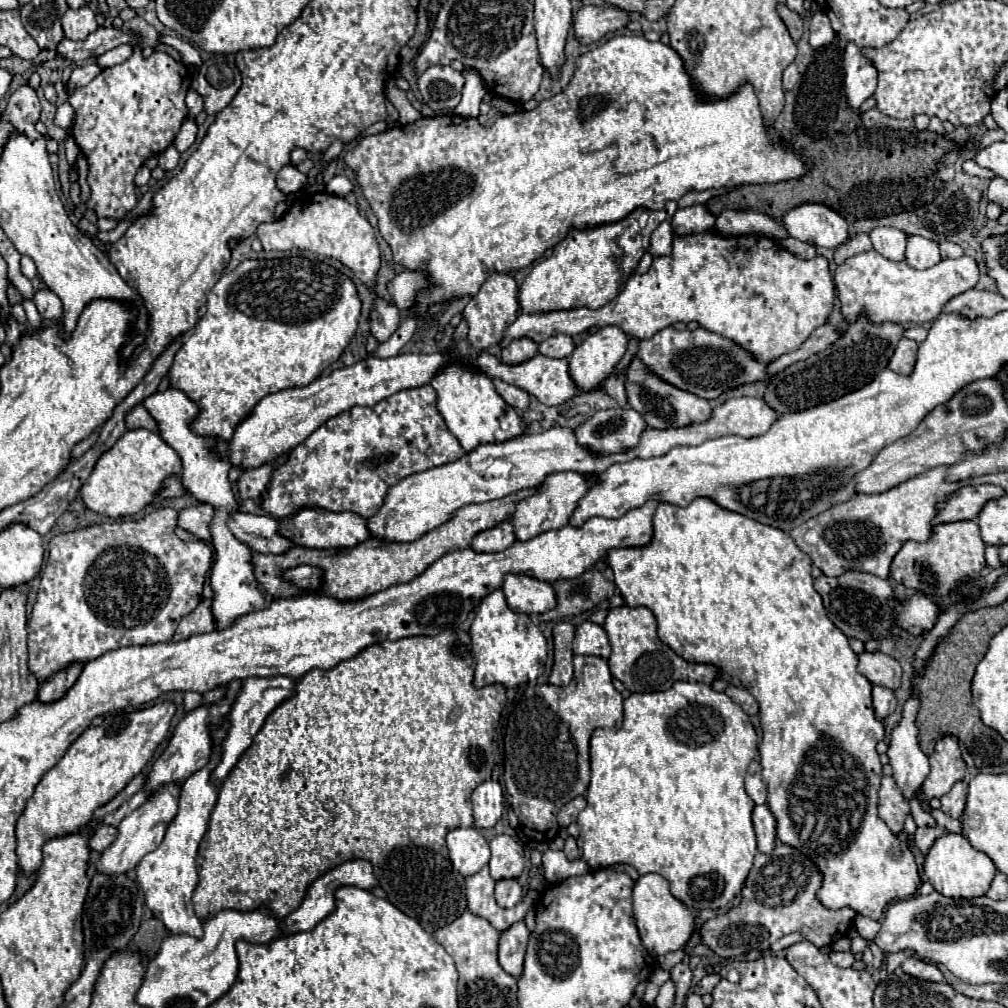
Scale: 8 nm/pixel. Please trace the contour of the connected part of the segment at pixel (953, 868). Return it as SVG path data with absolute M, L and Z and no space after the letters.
M945 833L943 837L939 837L933 843L933 847L929 849L929 855L925 857L923 871L925 871L925 877L931 881L931 885L941 895L963 897L963 899L985 895L991 887L995 873L997 873L995 863L991 861L989 855L973 849L971 843L963 835L955 835L955 833Z

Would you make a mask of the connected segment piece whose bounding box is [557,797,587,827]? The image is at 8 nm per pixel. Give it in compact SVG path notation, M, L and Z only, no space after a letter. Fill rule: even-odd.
M575 797L575 799L571 799L565 807L561 807L561 811L559 811L559 815L557 815L557 823L561 825L561 827L569 827L571 823L575 823L577 821L577 815L585 809L585 797Z

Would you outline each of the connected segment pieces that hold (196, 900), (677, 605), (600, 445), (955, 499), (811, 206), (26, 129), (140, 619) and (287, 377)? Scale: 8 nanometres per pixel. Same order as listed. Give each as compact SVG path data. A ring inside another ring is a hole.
M449 629L433 637L405 637L397 641L375 643L363 649L357 657L349 661L341 661L333 669L327 669L327 671L315 669L303 675L297 683L295 695L283 701L267 717L261 731L253 737L251 747L241 755L237 765L221 783L221 793L209 819L209 831L201 841L199 855L197 855L199 885L193 893L193 905L195 905L197 917L209 919L221 909L251 911L261 905L269 907L269 911L275 917L285 917L303 903L307 889L323 873L335 869L339 863L345 863L349 859L365 859L373 865L379 885L387 893L387 899L405 915L419 921L425 931L433 933L453 923L467 909L467 897L465 897L463 875L453 871L451 867L445 835L451 829L473 825L473 809L469 803L469 795L473 793L473 787L477 787L477 783L483 783L485 779L491 777L495 727L501 719L501 711L507 701L507 695L505 695L507 689L503 685L487 685L477 689L473 685L473 671L475 671L475 659L471 655L469 635L465 631Z
M697 497L689 507L675 507L669 503L659 503L655 517L653 517L653 537L647 545L643 547L623 547L623 549L611 549L607 551L607 563L613 569L615 575L615 585L619 587L625 603L629 607L643 605L653 611L659 627L659 639L667 643L675 653L679 653L687 661L695 663L711 663L721 669L721 677L725 677L729 684L739 685L759 701L759 717L761 717L762 739L758 746L760 764L763 767L763 779L769 791L769 809L777 819L777 839L785 845L797 847L813 863L817 863L819 871L823 873L823 887L817 893L821 903L829 909L841 909L841 907L851 907L861 915L867 915L871 919L881 919L885 907L891 901L897 899L909 899L917 893L919 887L919 871L913 853L909 851L909 845L903 845L891 831L889 827L877 817L877 793L879 793L879 783L881 783L881 763L879 755L875 751L875 745L883 739L883 723L875 719L873 715L873 705L871 705L871 683L857 673L857 655L849 647L849 639L831 623L827 617L827 611L823 607L821 595L813 589L813 577L811 577L811 559L807 553L803 553L793 539L775 527L763 525L755 519L749 519L741 513L733 513L729 509L719 507L713 499L709 497ZM815 747L821 755L805 757L805 753Z
M607 409L597 411L583 425L575 429L577 443L587 447L593 455L625 453L639 445L643 431L649 425L635 409Z
M975 485L975 487L963 487L955 495L949 497L947 503L941 503L937 519L933 523L951 523L951 521L963 521L963 519L975 519L981 511L981 507L991 501L1003 497L1005 491L997 485Z
M803 203L783 217L787 233L799 241L817 247L839 247L849 237L849 225L843 215L823 203Z
M23 85L11 95L1 119L11 123L17 131L25 133L27 137L39 139L43 137L35 131L35 123L39 121L39 113L41 113L41 105L39 105L35 91L29 85Z
M167 507L167 509L157 509L153 513L147 513L141 519L121 519L121 521L113 521L113 523L97 523L97 525L89 525L89 527L83 527L83 529L77 529L71 533L61 533L49 541L49 561L45 563L41 587L39 587L37 601L35 601L33 613L31 613L31 621L27 623L29 669L33 671L33 675L37 675L37 679L45 681L45 679L49 679L49 675L57 673L59 669L65 669L73 661L91 661L91 659L101 657L107 651L121 649L127 645L153 645L153 643L169 643L171 641L179 621L199 605L205 575L211 569L211 557L213 557L211 547L205 541L185 543L175 535L175 527L177 527L177 511Z
M285 257L239 263L215 283L205 309L205 315L177 351L169 377L171 387L181 389L201 407L193 431L231 441L237 425L251 415L265 395L295 385L309 385L341 357L357 331L361 299L355 283L335 267L307 257Z

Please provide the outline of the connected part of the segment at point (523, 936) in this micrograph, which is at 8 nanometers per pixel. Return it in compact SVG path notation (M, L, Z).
M525 921L513 923L513 927L503 931L499 939L499 963L515 979L519 979L523 973L523 957L527 941L529 941L529 931L525 927Z

